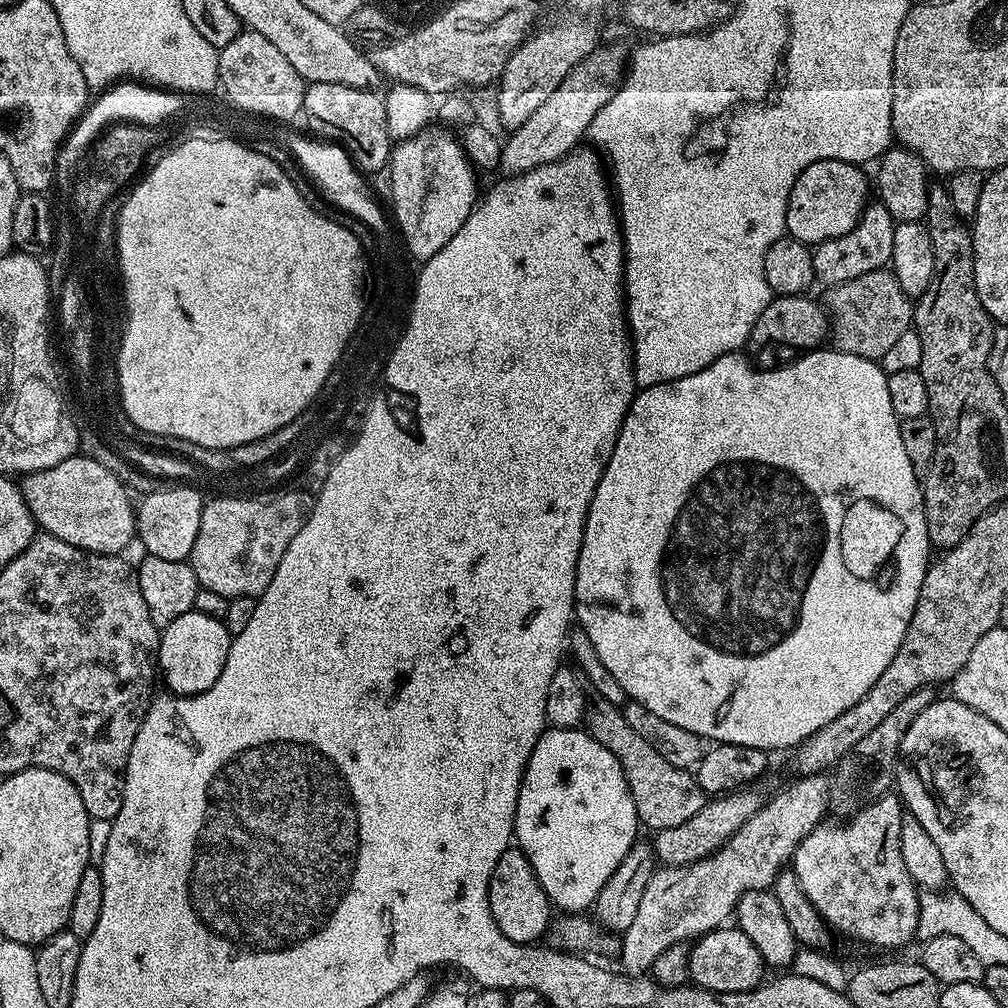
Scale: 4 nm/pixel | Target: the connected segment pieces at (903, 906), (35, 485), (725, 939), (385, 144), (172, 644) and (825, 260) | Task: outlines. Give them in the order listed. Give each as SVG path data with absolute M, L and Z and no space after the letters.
M889 794L874 802L857 808L847 817L845 824L821 822L796 848L790 861L791 871L795 872L806 898L818 910L818 914L833 933L841 932L860 944L869 944L872 948L900 948L911 940L917 939L918 910L920 892L916 883L902 862L902 818L905 809L899 795Z
M77 454L66 458L66 462L58 462L58 466L50 466L46 470L27 473L19 481L20 493L24 496L30 514L37 525L47 535L62 538L62 542L70 542L70 546L78 546L87 552L99 552L102 556L115 556L123 553L128 543L133 543L136 536L136 508L134 500L128 497L124 484L107 468L103 459Z
M721 926L704 933L688 950L688 979L706 990L754 990L765 979L764 972L766 965L762 954L758 954L758 946L735 926Z
M334 82L309 83L304 90L303 119L308 119L317 137L343 147L356 167L365 173L376 172L379 168L381 171L387 165L394 147L387 130L385 97L378 92Z
M195 610L182 614L182 618L174 618L174 622L167 624L160 633L158 672L162 680L169 684L167 691L178 696L193 696L210 690L210 686L214 686L214 682L218 682L220 665L224 664L228 657L229 643L228 628L224 625L223 620Z
M879 202L869 203L860 221L846 234L838 238L830 238L826 242L812 248L812 261L817 281L824 286L835 286L842 282L850 282L854 278L862 278L862 274L870 274L879 268L889 267L894 250L894 230L897 221L892 219L890 210Z

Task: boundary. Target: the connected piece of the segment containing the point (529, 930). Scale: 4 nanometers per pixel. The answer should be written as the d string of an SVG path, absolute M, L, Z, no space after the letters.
M509 846L502 858L498 858L498 866L494 866L494 874L488 883L488 901L494 922L498 922L498 930L502 930L502 934L515 944L535 945L539 941L536 939L547 928L549 931L554 920L554 909L548 903L548 896L542 890L526 854L516 846Z

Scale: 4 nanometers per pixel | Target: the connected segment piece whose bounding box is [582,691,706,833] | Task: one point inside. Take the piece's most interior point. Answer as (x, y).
(664, 795)

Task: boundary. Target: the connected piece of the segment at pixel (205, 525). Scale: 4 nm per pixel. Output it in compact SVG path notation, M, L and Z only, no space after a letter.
M288 496L285 500L268 500L272 498L261 498L258 501L246 500L220 500L220 503L207 504L205 503L202 510L202 522L198 526L198 538L194 538L194 550L190 557L190 563L194 574L196 575L197 585L206 590L214 590L214 594L222 594L226 599L233 600L234 598L246 598L247 596L258 598L266 590L266 586L270 586L270 578L274 578L274 570L278 570L278 562L282 562L282 554L286 554L286 546L290 546L290 542L294 542L294 534L298 534L300 525L306 519L306 512L300 509L300 504L294 497Z

